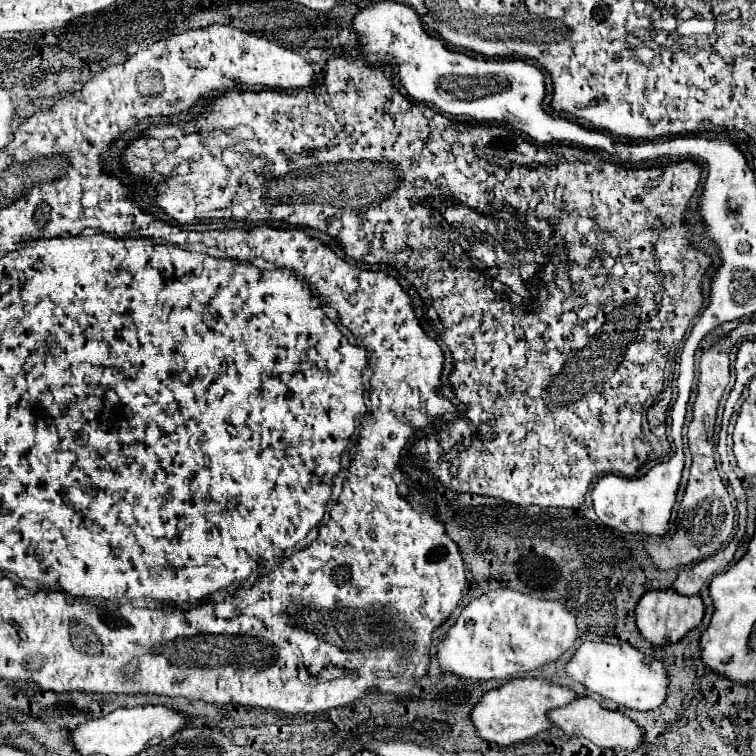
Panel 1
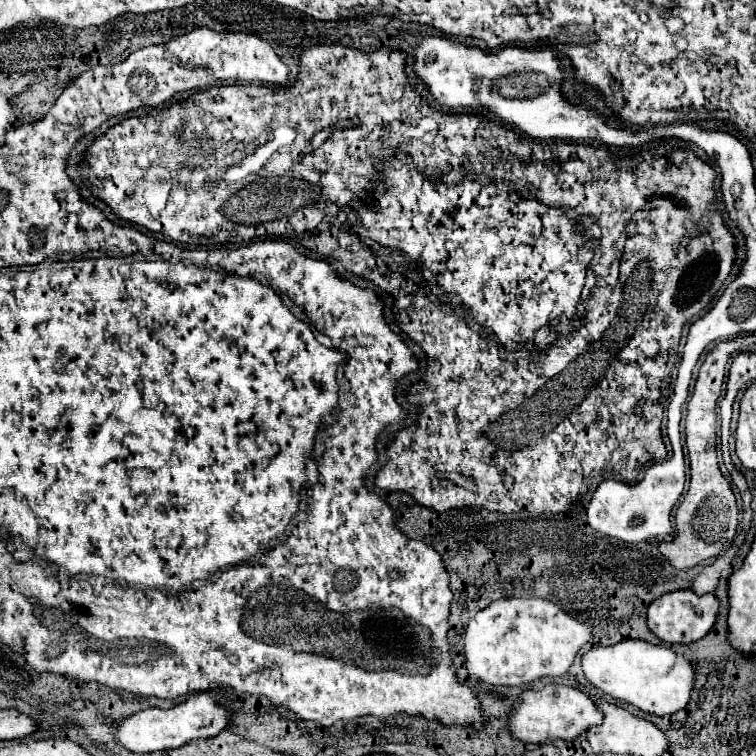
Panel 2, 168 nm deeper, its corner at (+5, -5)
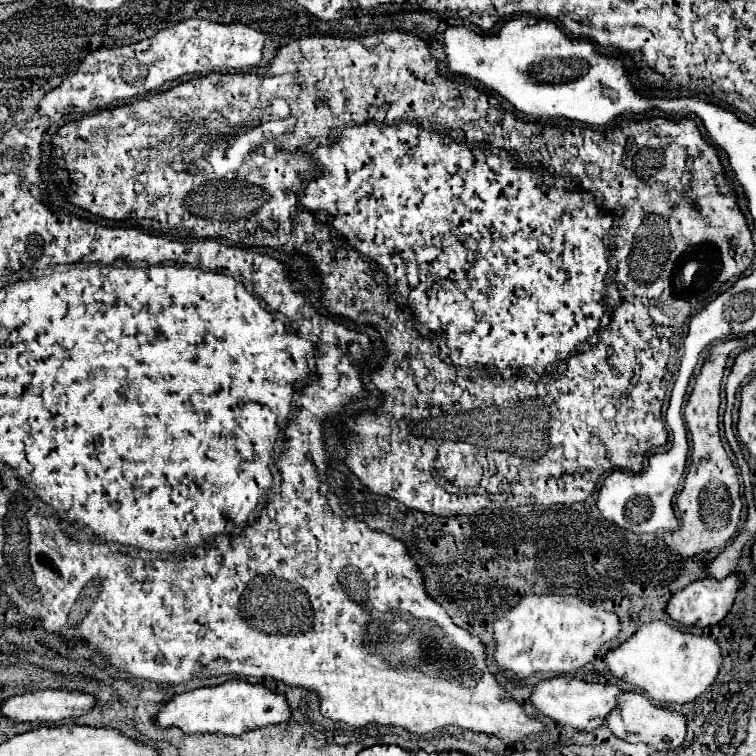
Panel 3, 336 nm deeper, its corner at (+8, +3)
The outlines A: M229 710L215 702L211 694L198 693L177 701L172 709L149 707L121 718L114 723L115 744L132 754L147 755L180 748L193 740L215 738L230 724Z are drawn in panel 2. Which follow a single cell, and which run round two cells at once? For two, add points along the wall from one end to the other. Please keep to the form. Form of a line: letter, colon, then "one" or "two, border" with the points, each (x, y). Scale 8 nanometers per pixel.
A: one

